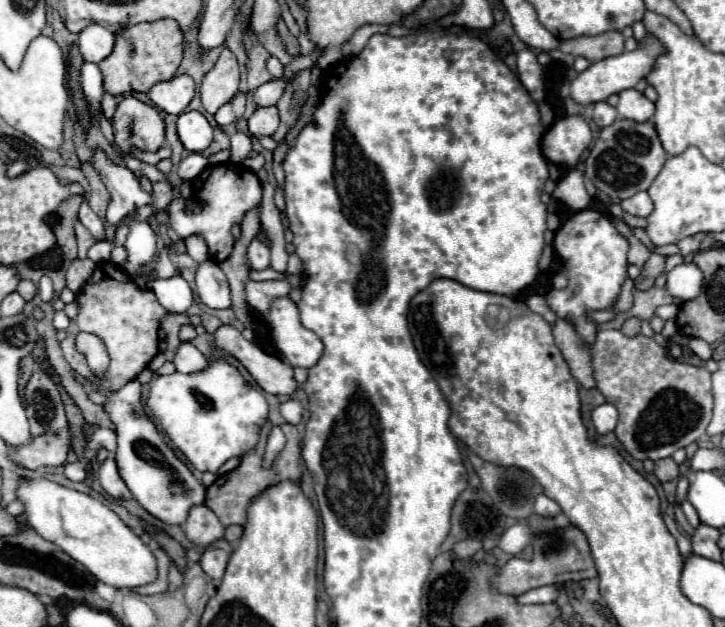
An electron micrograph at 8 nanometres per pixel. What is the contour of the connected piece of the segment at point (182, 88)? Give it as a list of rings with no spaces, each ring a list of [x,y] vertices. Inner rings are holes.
[[[175,76],[149,90],[153,104],[167,114],[181,114],[195,96],[195,82],[189,76]]]

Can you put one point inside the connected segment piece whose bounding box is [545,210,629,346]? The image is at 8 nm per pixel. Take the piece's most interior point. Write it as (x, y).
(594, 255)

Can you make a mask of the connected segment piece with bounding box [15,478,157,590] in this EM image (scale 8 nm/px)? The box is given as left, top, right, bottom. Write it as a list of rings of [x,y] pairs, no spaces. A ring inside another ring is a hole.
[[[21,478],[15,494],[23,504],[27,524],[35,528],[41,538],[65,550],[65,554],[69,554],[75,562],[81,562],[97,580],[121,590],[131,590],[155,580],[157,568],[151,550],[131,532],[129,526],[123,524],[113,510],[109,510],[97,498],[69,490],[45,478]]]

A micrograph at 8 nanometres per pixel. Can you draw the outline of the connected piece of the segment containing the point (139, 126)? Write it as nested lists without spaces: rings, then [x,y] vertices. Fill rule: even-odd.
[[[125,96],[111,120],[115,142],[123,152],[133,148],[159,150],[165,142],[165,124],[157,108],[143,104],[133,96]]]

